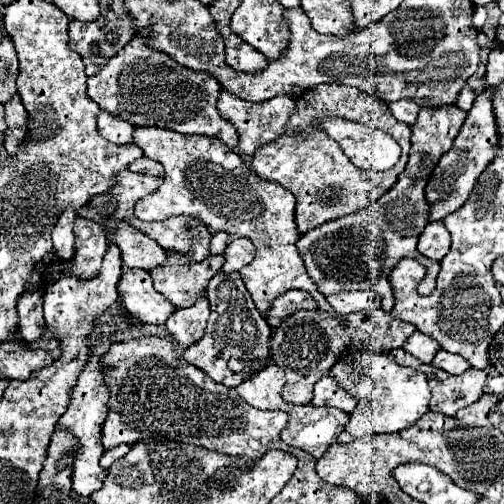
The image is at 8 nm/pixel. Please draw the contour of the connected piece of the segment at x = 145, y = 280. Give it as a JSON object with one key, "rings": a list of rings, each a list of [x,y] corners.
{"rings":[[[127,268],[117,284],[117,290],[125,308],[141,322],[165,324],[165,320],[177,310],[153,288],[149,272]]]}

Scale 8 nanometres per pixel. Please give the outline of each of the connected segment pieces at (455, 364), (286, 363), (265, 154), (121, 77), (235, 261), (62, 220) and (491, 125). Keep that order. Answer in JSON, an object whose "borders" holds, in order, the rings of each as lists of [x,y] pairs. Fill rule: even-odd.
{"borders":[[[[439,348],[435,352],[435,356],[431,360],[431,366],[441,368],[441,370],[445,370],[449,374],[463,374],[469,368],[469,364],[465,362],[465,358],[457,356],[457,354],[451,354],[451,352],[443,350],[443,348]]],[[[299,310],[275,330],[271,340],[271,356],[277,366],[285,372],[285,386],[281,396],[289,404],[309,404],[313,396],[313,386],[321,376],[329,374],[329,368],[339,360],[349,344],[371,344],[375,352],[389,352],[393,348],[401,348],[403,342],[415,332],[413,324],[395,320],[385,310],[367,310],[355,312],[347,316],[331,318],[321,310]]],[[[319,84],[315,88],[301,92],[301,96],[295,98],[295,104],[297,108],[289,118],[289,124],[285,126],[287,132],[283,132],[281,138],[277,138],[273,144],[259,148],[253,156],[251,166],[259,178],[277,182],[295,196],[295,222],[299,232],[305,234],[315,226],[359,212],[367,208],[371,202],[379,200],[397,182],[397,176],[403,172],[407,164],[411,128],[407,124],[395,122],[395,116],[389,112],[387,104],[383,100],[377,100],[375,96],[361,92],[361,88],[341,84]],[[332,116],[351,122],[361,122],[371,128],[389,132],[403,150],[397,166],[387,172],[365,172],[353,166],[347,160],[341,146],[333,138],[325,136],[325,132],[316,128],[321,121]]],[[[135,36],[121,52],[117,52],[95,76],[87,80],[87,94],[101,110],[133,124],[157,126],[183,134],[203,134],[223,140],[231,150],[237,148],[237,132],[233,124],[217,112],[217,96],[221,84],[213,76],[193,72],[179,66],[173,58],[145,44],[143,36]]],[[[237,238],[237,240],[229,242],[229,246],[223,254],[225,254],[223,272],[237,272],[249,264],[249,258],[255,256],[255,246],[247,238]]],[[[65,210],[61,212],[57,226],[53,228],[53,246],[59,252],[61,260],[69,260],[73,252],[73,222],[77,218],[75,210]]],[[[491,88],[483,90],[471,112],[465,118],[465,124],[457,136],[457,140],[453,142],[453,148],[441,156],[441,160],[437,162],[437,166],[433,168],[433,176],[429,176],[429,182],[425,186],[425,200],[429,200],[429,222],[435,220],[443,220],[447,214],[459,210],[465,200],[469,198],[475,180],[479,178],[479,174],[485,170],[485,166],[491,162],[491,158],[497,152],[497,126],[495,126],[495,116],[493,116],[493,104],[491,104]]]]}

